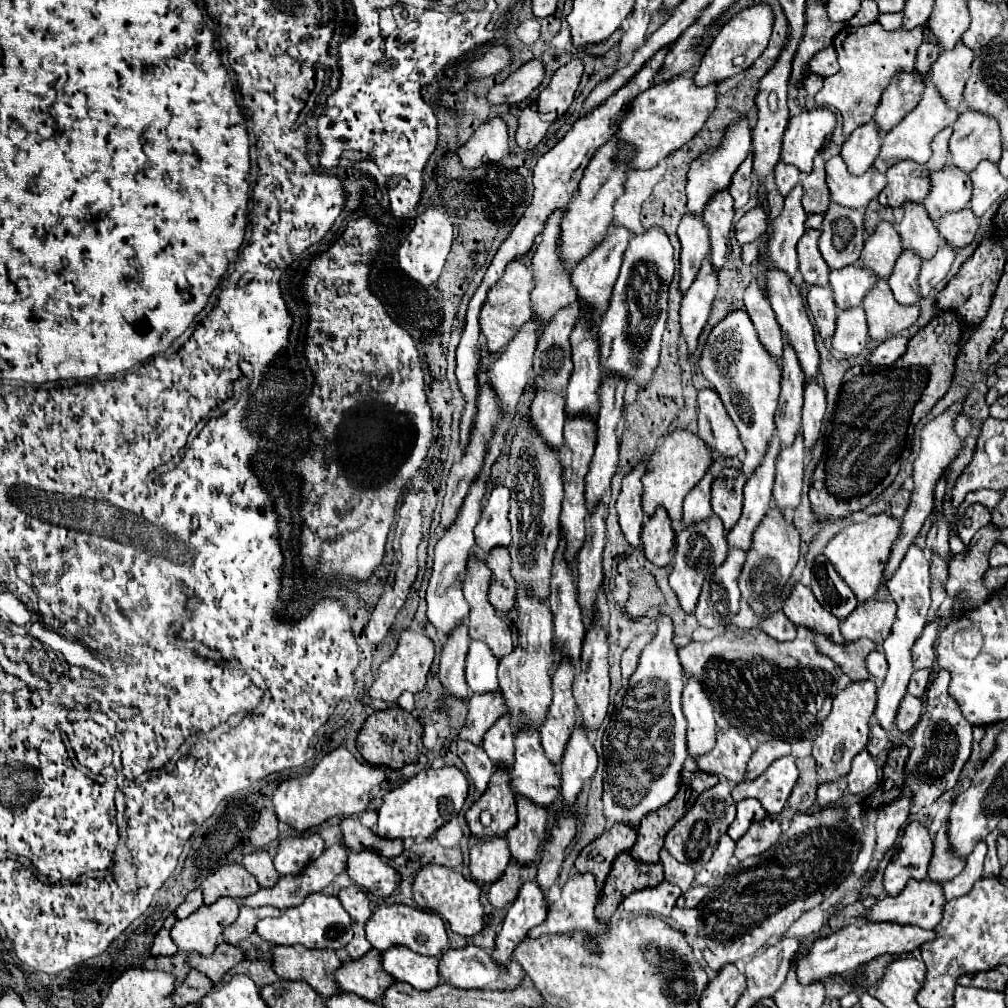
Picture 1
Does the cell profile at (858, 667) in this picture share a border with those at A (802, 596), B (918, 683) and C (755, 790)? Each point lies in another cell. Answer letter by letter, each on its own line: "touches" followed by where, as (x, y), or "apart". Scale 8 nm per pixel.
A: touches (827, 637)
B: apart
C: apart

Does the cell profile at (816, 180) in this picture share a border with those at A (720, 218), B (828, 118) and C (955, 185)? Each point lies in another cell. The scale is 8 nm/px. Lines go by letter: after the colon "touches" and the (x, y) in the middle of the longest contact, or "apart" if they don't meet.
A: apart
B: touches (813, 164)
C: apart

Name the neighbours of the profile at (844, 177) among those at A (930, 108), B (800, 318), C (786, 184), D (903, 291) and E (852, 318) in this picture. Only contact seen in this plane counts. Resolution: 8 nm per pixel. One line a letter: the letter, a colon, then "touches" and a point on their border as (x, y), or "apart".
A: touches (878, 170)
B: apart
C: apart
D: apart
E: apart

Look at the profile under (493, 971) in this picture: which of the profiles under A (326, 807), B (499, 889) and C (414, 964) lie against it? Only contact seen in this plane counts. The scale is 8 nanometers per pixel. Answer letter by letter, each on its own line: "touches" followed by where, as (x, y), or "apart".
A: apart
B: apart
C: touches (438, 969)

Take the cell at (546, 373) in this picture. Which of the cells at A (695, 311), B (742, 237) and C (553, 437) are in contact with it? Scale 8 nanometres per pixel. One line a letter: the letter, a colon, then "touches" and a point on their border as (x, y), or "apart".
A: apart
B: apart
C: touches (549, 389)

